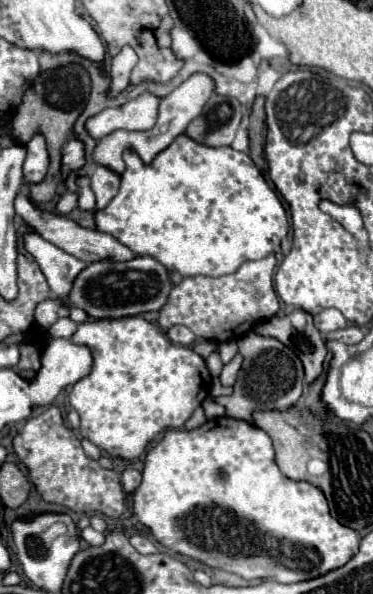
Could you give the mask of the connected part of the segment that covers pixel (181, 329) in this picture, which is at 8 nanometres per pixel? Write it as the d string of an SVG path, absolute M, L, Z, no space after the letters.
M175 326L175 328L171 328L169 332L167 332L167 336L171 338L171 342L173 344L181 344L181 346L191 346L191 344L195 344L195 334L189 330L189 328L185 328L185 326Z

